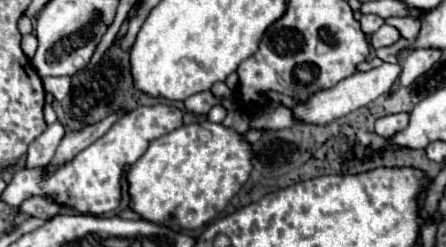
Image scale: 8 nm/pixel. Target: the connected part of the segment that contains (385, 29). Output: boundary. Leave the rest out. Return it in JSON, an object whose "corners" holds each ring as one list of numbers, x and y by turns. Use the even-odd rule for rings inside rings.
{"corners":[[388,24,380,26,380,28,372,34,372,46,374,46,374,48,392,46,392,44,396,44,398,40,400,40,400,32,398,32,398,28,388,26]]}

